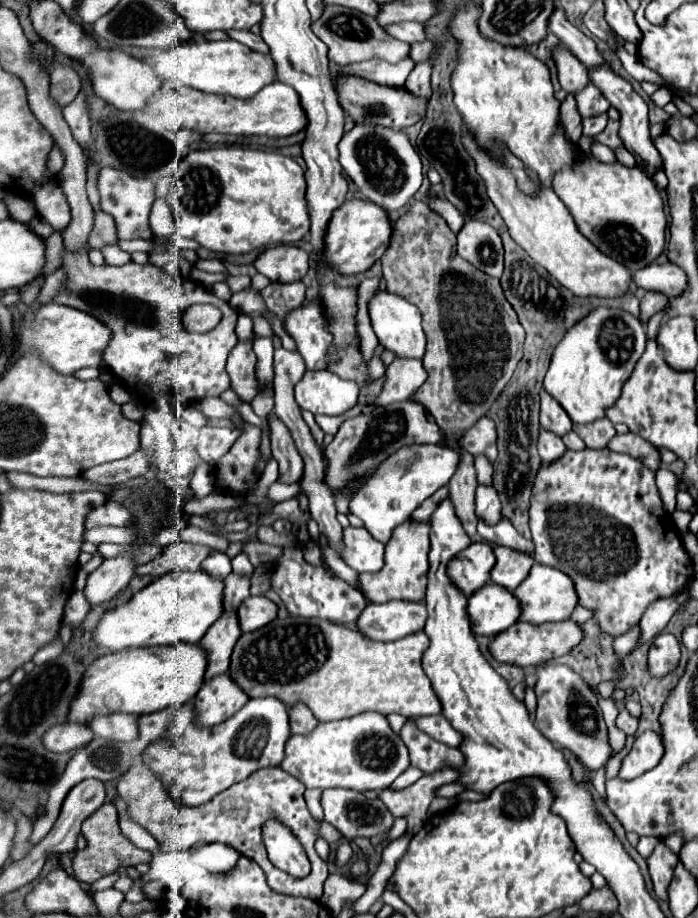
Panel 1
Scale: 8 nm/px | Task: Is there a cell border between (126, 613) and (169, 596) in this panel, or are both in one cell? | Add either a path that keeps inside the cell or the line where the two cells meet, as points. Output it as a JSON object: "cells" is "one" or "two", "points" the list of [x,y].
{"cells":"one","points":[[130,619],[160,615]]}

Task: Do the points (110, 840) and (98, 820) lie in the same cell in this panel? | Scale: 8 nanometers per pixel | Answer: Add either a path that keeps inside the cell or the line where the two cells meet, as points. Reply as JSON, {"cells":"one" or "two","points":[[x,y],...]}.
{"cells":"one","points":[[109,834]]}

